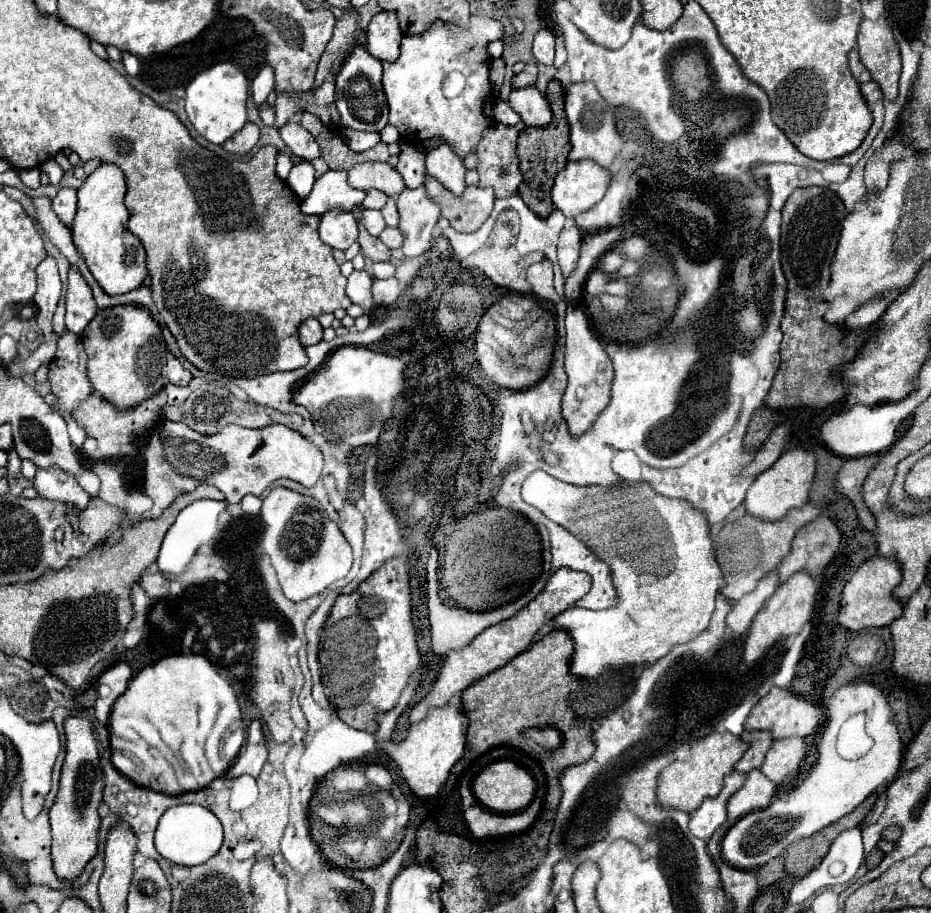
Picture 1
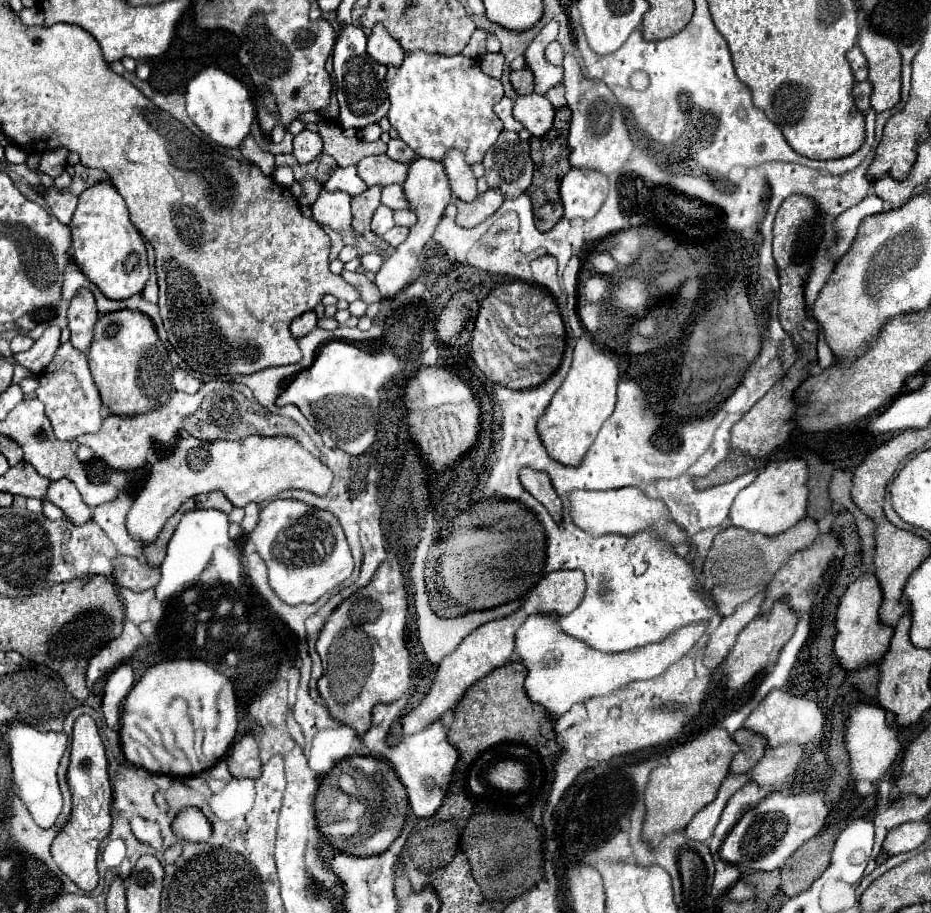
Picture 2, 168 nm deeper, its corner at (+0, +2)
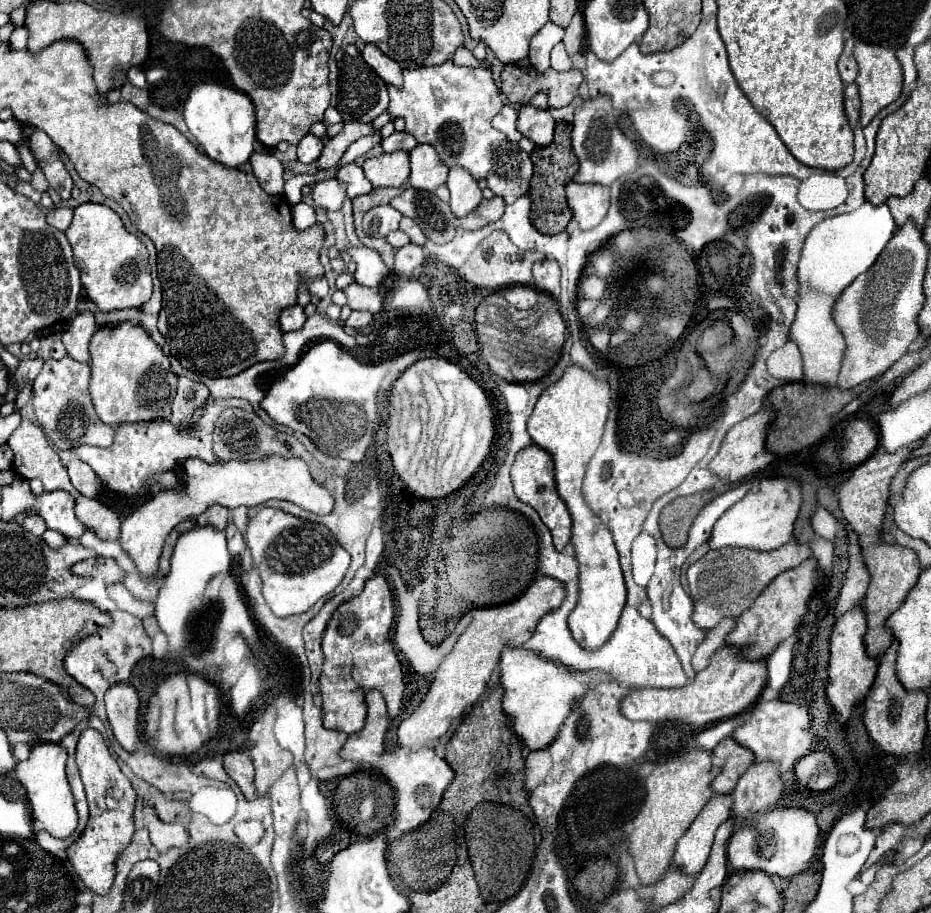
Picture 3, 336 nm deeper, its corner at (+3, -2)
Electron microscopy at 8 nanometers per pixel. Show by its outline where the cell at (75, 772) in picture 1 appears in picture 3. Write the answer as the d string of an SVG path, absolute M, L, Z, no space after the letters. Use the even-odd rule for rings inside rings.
M96 729L82 731L78 745L76 745L76 765L80 771L82 785L84 785L90 819L82 835L66 849L68 861L72 863L80 881L90 891L94 891L96 895L104 895L108 893L114 881L114 861L118 853L132 839L132 831L134 831L132 809L136 803L136 791L132 789L130 781L122 775L116 759L110 755L102 735Z

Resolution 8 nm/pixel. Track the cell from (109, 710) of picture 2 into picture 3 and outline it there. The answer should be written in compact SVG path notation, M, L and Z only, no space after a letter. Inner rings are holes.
M116 683L106 691L104 701L114 737L126 751L136 749L142 743L138 723L140 701L136 689L130 683Z

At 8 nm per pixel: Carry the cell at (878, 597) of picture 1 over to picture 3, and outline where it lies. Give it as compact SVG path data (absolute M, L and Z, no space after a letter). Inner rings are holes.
M856 605L836 619L834 631L830 635L830 669L828 669L826 693L828 693L830 705L840 713L840 719L844 723L850 719L854 703L866 697L874 681L874 675L878 671L878 659L866 653L864 633L866 633L866 613L862 605Z

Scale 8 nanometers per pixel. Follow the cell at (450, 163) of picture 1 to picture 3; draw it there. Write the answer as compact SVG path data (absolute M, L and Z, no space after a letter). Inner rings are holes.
M452 167L448 175L448 189L450 189L450 207L456 217L464 217L478 207L482 201L482 191L472 175L462 167Z

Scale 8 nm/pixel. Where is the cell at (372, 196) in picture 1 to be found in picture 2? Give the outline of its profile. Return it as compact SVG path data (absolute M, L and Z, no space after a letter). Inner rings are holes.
M401 185L383 187L381 203L387 205L387 207L391 207L391 209L411 209L409 203L407 203L407 197L403 195L403 187Z

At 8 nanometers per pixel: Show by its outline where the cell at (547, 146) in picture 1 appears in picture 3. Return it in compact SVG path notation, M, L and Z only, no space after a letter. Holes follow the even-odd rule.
M560 121L556 125L554 141L546 147L534 147L534 151L530 153L534 163L534 175L532 175L528 197L532 199L532 223L542 233L560 233L572 219L572 211L564 195L564 185L570 183L574 173L578 171L578 159L570 147L570 131L572 131L572 125Z

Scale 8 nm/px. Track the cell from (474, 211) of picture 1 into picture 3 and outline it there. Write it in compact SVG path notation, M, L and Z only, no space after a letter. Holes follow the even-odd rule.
M492 197L492 199L482 199L482 203L466 217L460 219L460 227L466 231L474 231L480 229L496 219L500 219L500 215L504 213L504 201L500 197Z

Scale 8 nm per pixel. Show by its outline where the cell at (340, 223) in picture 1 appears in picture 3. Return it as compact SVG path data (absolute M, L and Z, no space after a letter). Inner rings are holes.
M336 179L320 181L312 187L312 199L314 205L322 207L324 211L340 211L346 199L346 187Z

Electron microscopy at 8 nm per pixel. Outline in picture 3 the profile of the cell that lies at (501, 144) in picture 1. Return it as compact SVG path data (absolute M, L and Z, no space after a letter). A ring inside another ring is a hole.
M506 141L492 157L492 173L486 177L488 189L502 197L506 203L514 203L528 193L532 177L530 155L524 153L518 143Z

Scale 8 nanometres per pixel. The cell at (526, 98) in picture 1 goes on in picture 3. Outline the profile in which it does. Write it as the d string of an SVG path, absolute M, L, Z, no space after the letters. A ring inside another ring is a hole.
M524 105L520 109L520 113L518 113L516 127L534 145L544 147L544 145L552 143L556 121L552 119L552 115L550 115L548 109L536 109L532 105Z

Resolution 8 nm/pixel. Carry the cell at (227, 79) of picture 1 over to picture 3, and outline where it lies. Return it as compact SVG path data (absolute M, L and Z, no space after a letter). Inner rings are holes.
M218 83L196 85L190 91L188 101L184 103L184 119L190 133L204 147L206 155L226 167L238 167L246 163L254 151L254 139L256 139L254 107L248 95L240 93L238 89L224 87Z

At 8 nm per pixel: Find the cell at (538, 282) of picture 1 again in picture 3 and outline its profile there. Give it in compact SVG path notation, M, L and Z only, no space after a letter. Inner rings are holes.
M538 261L534 263L534 285L540 291L550 293L554 299L560 297L560 267L556 261Z

